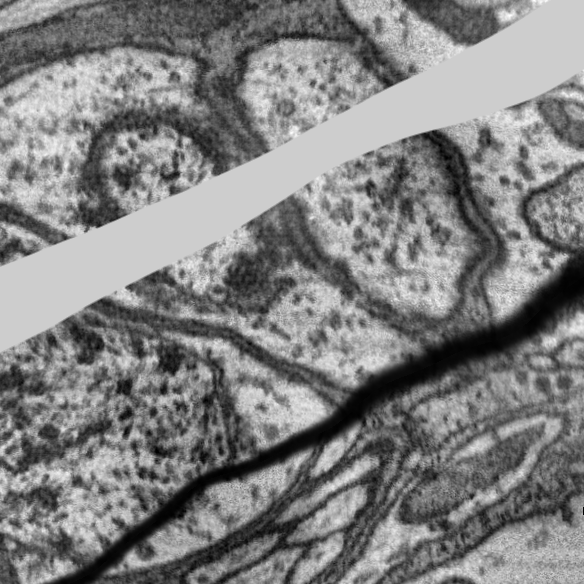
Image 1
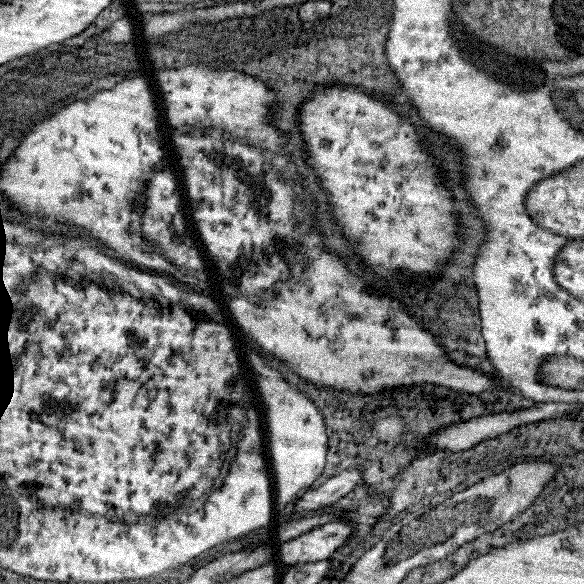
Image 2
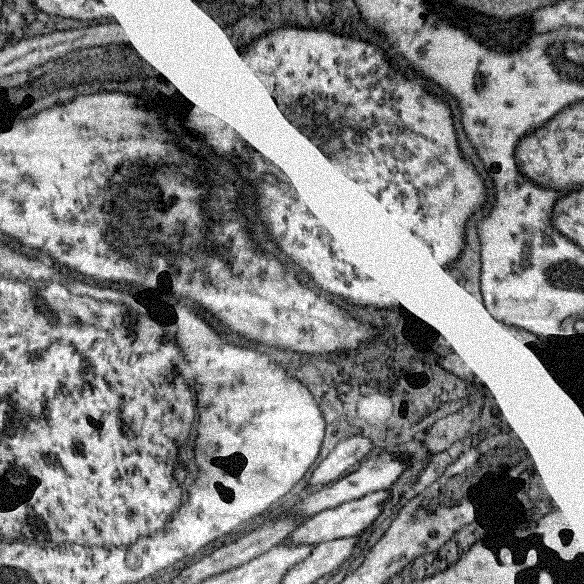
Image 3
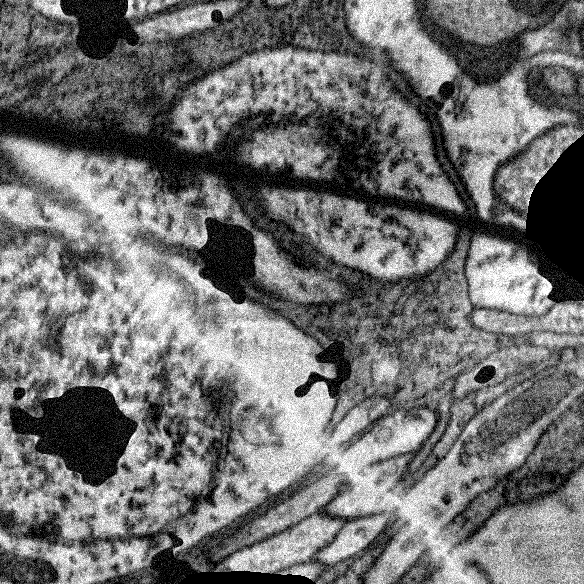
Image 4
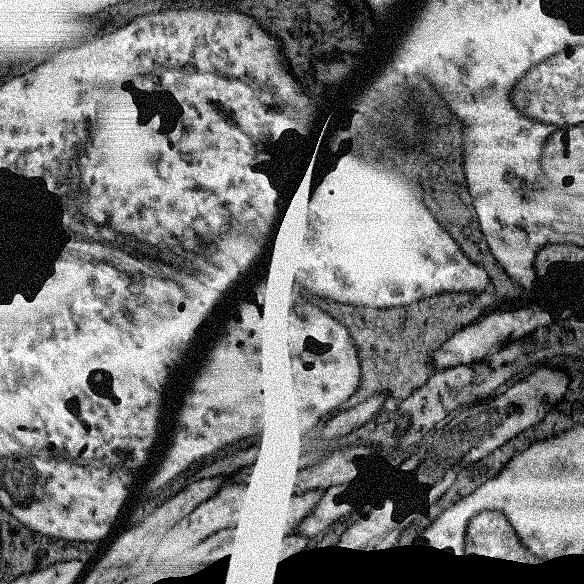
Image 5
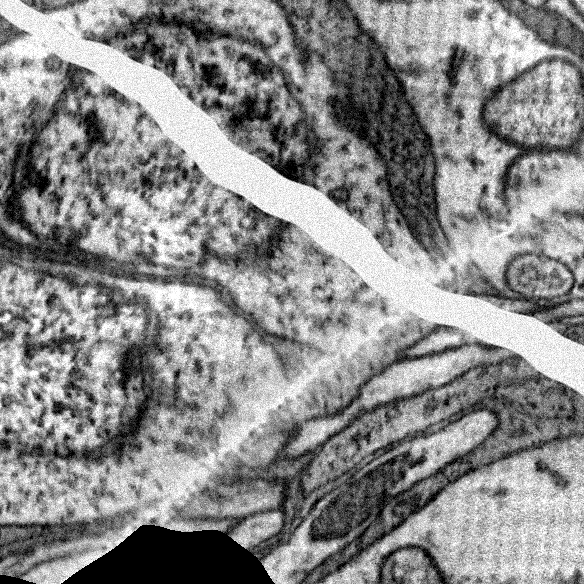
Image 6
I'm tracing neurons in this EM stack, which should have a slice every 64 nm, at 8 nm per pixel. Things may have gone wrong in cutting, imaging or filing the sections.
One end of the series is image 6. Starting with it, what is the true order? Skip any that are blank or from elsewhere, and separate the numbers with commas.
6, 5, 2, 1, 3, 4

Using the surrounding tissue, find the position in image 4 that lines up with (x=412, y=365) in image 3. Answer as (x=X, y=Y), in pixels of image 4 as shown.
(x=429, y=323)

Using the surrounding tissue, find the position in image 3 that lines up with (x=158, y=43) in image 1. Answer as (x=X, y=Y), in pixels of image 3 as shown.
(x=147, y=81)

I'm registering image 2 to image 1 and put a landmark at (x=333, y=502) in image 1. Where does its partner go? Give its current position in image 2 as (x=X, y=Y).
(x=331, y=529)

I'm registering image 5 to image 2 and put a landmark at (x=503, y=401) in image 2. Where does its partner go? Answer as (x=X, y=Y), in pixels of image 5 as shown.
(x=513, y=299)

